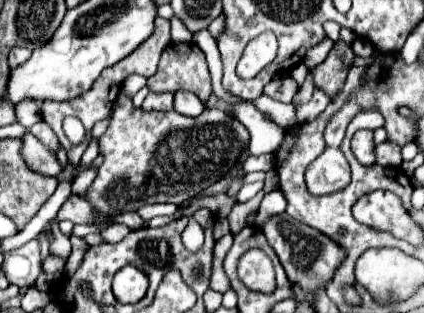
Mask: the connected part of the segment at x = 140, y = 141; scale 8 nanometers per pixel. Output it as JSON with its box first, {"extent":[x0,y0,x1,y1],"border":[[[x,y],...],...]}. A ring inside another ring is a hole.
{"extent":[84,96,248,228],"border":[[[120,96],[112,122],[104,136],[100,136],[104,162],[84,196],[96,210],[94,226],[104,228],[110,218],[138,210],[144,204],[170,202],[180,206],[192,200],[228,174],[248,144],[248,128],[222,110],[206,108],[204,114],[196,118],[176,112],[146,112],[134,108],[130,98]]]}

